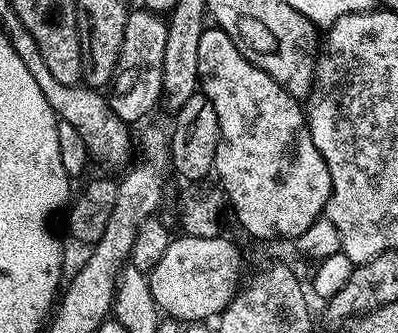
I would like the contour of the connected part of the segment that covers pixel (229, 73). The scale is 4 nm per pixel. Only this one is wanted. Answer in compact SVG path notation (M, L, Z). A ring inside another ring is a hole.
M218 27L203 30L197 47L199 89L213 103L219 120L219 142L215 156L214 176L226 194L230 212L235 212L239 225L251 237L271 241L274 237L294 239L301 231L309 231L317 218L324 216L331 194L329 167L321 159L321 151L311 138L304 106L271 78L268 73L253 67L249 59L233 43L227 32Z

